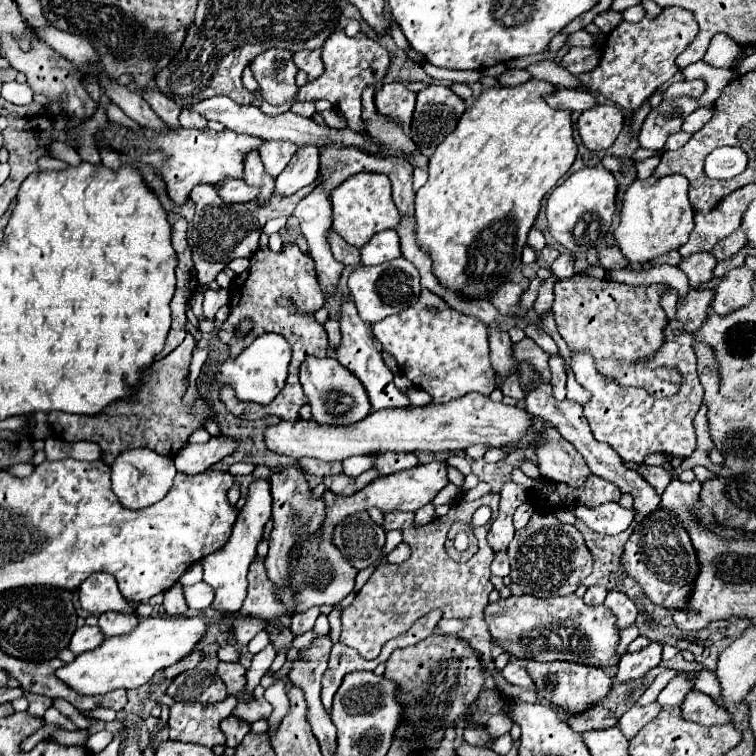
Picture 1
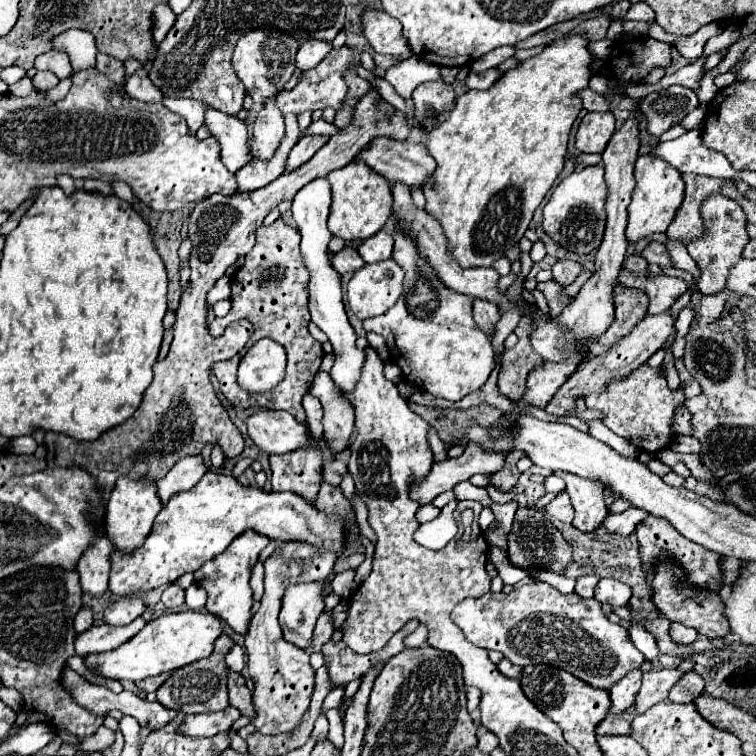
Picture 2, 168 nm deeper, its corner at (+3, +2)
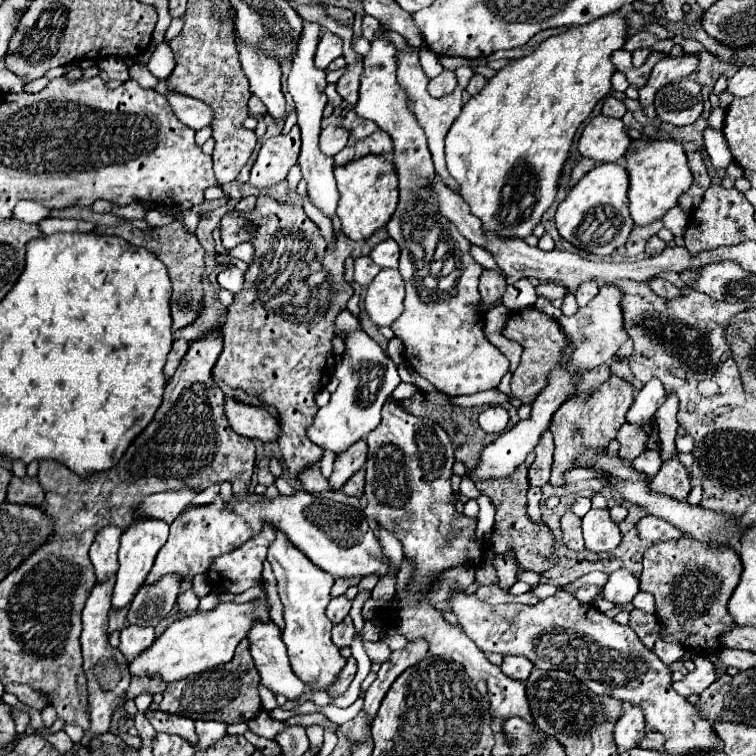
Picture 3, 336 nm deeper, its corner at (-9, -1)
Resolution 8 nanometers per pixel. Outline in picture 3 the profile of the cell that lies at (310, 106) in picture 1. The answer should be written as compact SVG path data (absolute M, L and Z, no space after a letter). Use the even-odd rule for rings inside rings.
M294 125L288 135L270 137L260 147L260 153L250 171L252 187L268 187L286 179L290 167L300 155L300 129Z

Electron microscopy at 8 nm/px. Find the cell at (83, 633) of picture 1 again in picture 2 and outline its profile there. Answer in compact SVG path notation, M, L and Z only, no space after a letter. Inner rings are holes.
M136 618L132 624L120 626L120 628L112 628L108 624L92 626L86 632L76 636L76 642L74 642L76 654L86 656L86 654L92 654L92 652L112 650L112 648L120 646L124 640L132 638L136 632L140 632L144 624L146 624L144 618Z

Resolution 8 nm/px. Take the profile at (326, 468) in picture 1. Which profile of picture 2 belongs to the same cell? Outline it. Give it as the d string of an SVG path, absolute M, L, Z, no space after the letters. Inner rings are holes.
M332 458L322 468L322 480L328 482L328 484L332 484L332 486L340 486L342 476L346 474L346 470L348 470L346 468L346 462L342 462L340 458Z

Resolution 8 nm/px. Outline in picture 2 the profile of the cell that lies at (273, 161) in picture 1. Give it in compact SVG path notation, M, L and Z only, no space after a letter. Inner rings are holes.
M274 98L266 102L266 106L260 110L256 122L254 122L254 132L252 132L252 154L258 160L268 162L274 158L280 140L284 138L284 116L280 110L276 110Z

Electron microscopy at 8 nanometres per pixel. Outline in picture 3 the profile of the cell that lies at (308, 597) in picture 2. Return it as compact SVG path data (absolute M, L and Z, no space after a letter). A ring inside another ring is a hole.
M276 531L276 539L268 549L268 561L272 565L278 595L284 605L284 621L286 627L282 631L282 641L288 649L290 665L300 681L304 681L312 691L326 691L336 683L346 659L340 655L340 649L330 639L332 621L326 617L326 605L330 601L330 589L334 585L334 577L316 567L298 547L294 547L288 537Z

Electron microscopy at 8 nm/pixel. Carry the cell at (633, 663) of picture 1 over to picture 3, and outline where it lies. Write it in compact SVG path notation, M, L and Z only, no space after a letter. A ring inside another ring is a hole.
M626 705L624 715L616 723L616 731L614 731L618 753L626 753L638 747L646 735L644 727L646 723L644 723L644 715L640 713L640 709L636 709L636 705Z

